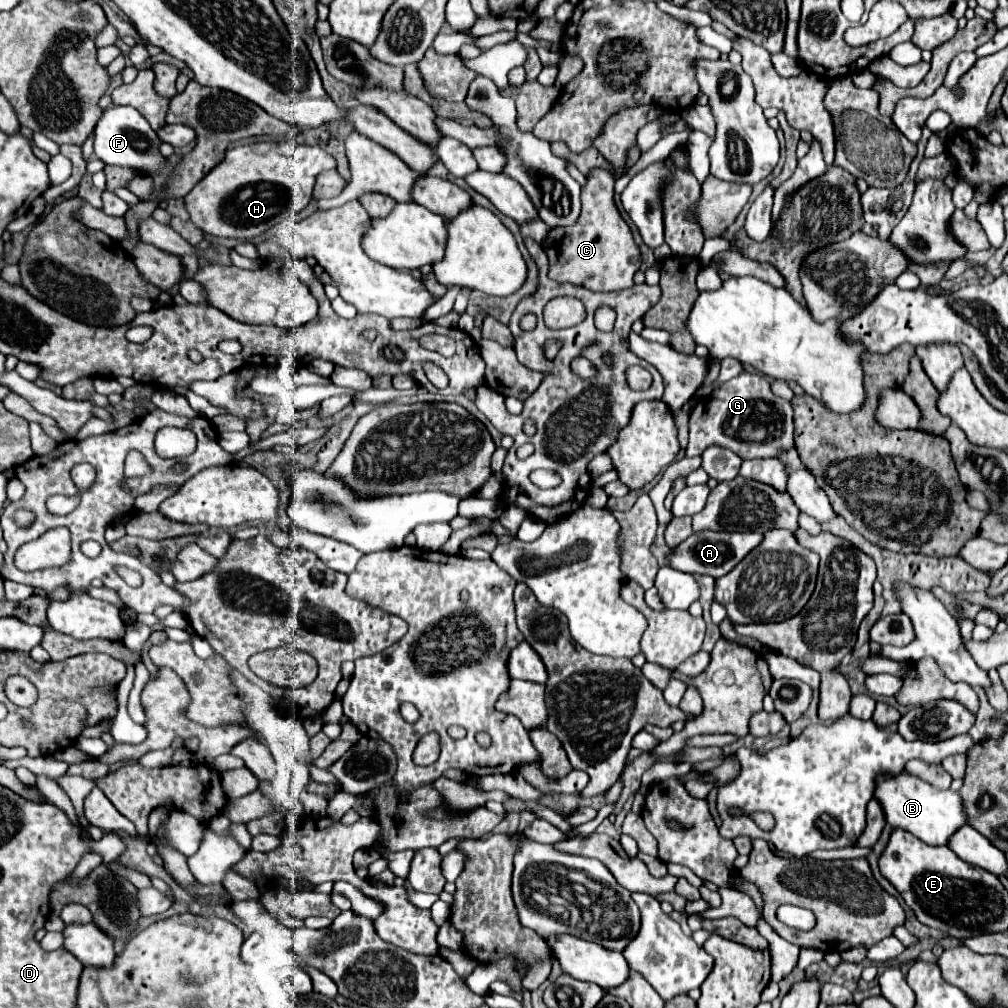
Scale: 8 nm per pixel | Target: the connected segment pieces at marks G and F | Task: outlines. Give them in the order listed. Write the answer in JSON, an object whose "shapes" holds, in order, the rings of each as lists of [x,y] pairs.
{"shapes":[[[[742,370],[740,376],[712,392],[706,404],[696,404],[690,414],[690,444],[686,456],[700,456],[706,446],[718,444],[736,452],[742,460],[772,458],[794,446],[792,406],[770,390],[768,376],[754,370]]],[[[110,106],[110,108],[102,110],[102,116],[94,128],[94,154],[104,164],[126,166],[126,168],[132,168],[132,170],[148,174],[148,176],[154,176],[166,162],[158,152],[160,144],[162,144],[162,140],[150,128],[146,118],[132,106]]]]}

